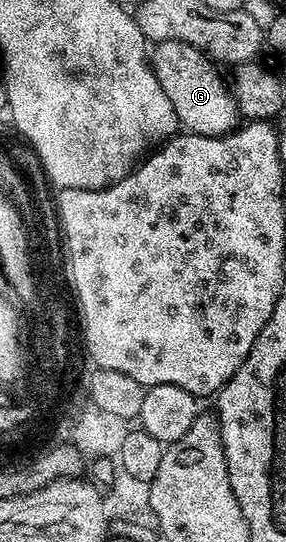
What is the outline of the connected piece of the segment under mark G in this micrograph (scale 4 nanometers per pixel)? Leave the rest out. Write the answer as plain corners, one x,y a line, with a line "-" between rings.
160,40
152,48
152,67
164,94
168,94
168,102
172,102
172,110
176,110
179,125
187,133
195,136
225,136
237,129
240,124
238,103
234,100
231,85
221,76
219,65
209,56
179,40

